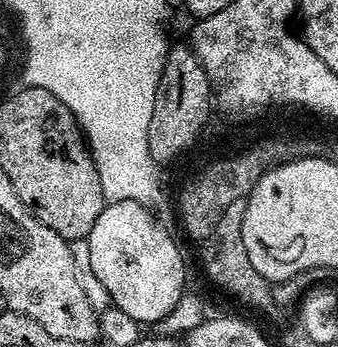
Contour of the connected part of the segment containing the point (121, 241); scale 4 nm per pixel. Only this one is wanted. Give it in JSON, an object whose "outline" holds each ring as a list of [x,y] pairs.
{"outline":[[[116,200],[114,202],[108,203],[101,210],[101,214],[97,218],[97,222],[93,222],[93,230],[87,235],[86,240],[89,246],[89,266],[91,267],[90,275],[93,280],[96,280],[101,287],[107,291],[107,296],[112,305],[121,310],[125,310],[125,314],[129,314],[129,318],[133,318],[140,326],[147,326],[147,324],[155,324],[158,320],[167,320],[170,317],[173,306],[177,306],[179,299],[185,295],[185,289],[183,288],[187,284],[187,268],[183,265],[183,256],[179,253],[179,248],[175,245],[175,240],[154,220],[152,213],[148,209],[143,208],[137,202],[132,200]]]}

